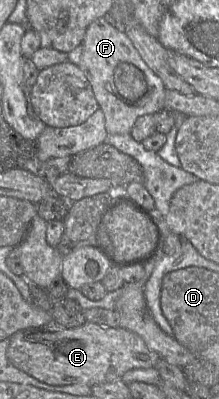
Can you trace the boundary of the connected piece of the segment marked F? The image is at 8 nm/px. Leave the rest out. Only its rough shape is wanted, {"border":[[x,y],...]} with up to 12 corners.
{"border":[[88,26],[78,67],[108,134],[165,109],[166,88],[121,28]]}

